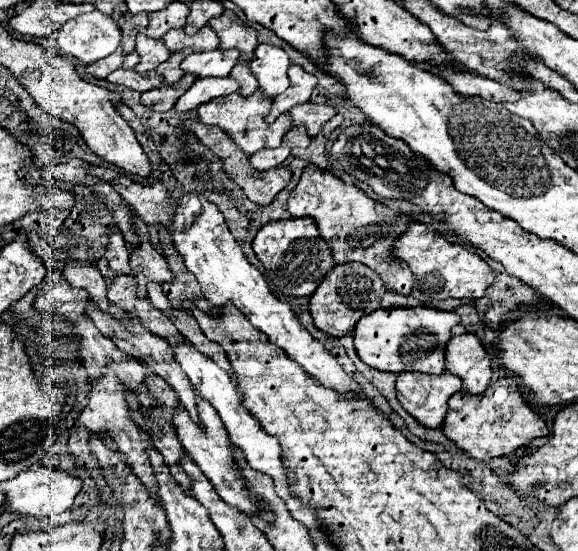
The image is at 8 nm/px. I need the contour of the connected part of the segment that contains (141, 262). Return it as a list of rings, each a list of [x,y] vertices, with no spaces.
[[[143,238],[141,246],[131,250],[131,268],[137,280],[137,294],[147,298],[147,284],[149,282],[173,282],[173,274],[165,262],[165,258]]]

